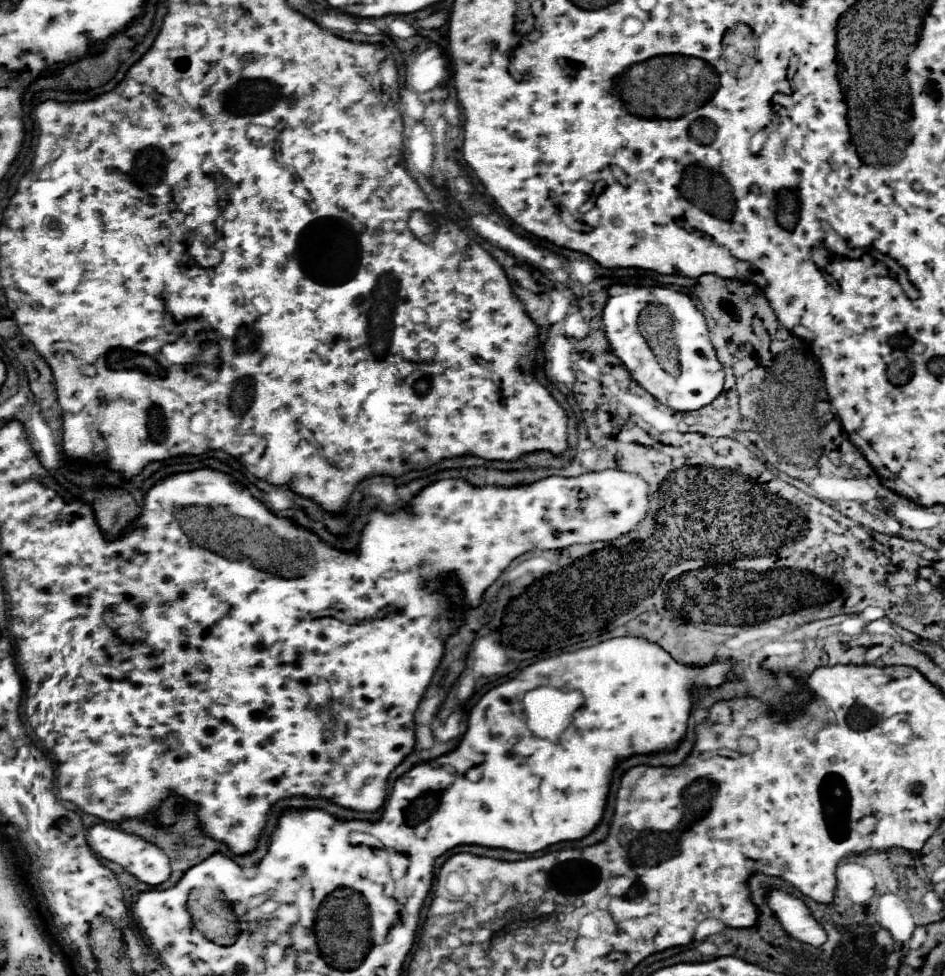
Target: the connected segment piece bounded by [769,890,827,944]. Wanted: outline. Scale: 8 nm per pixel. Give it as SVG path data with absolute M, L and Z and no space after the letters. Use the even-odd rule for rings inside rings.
M773 890L769 894L769 906L790 937L803 943L805 943L805 938L809 938L811 942L819 942L819 944L827 940L825 930L813 920L811 912L799 898Z

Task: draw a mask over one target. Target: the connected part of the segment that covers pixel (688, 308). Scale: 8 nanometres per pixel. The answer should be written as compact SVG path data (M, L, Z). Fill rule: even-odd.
M611 286L609 288L609 302L603 310L603 326L605 326L605 334L607 340L613 348L613 352L617 354L617 358L621 360L621 364L629 370L633 382L637 382L639 386L643 386L657 402L661 402L663 406L671 408L673 412L695 412L707 404L711 404L721 392L723 392L723 382L725 382L725 372L723 366L719 364L717 356L715 356L715 348L709 342L709 332L707 332L707 322L705 316L695 308L695 304L691 302L691 298L683 292L677 292L673 288L631 288L631 286ZM645 308L645 312L649 312L649 316L653 316L653 326L659 324L659 330L667 332L667 340L649 340L649 344L645 342L645 338L639 332L639 314ZM669 318L673 322L673 332L679 334L679 356L663 356L663 344L665 342L673 342L673 332L669 332Z

